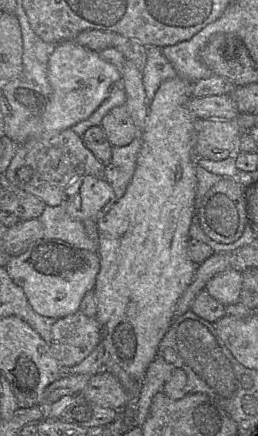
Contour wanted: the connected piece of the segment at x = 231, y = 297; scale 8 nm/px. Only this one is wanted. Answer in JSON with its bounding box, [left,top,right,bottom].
[205,268,242,305]

